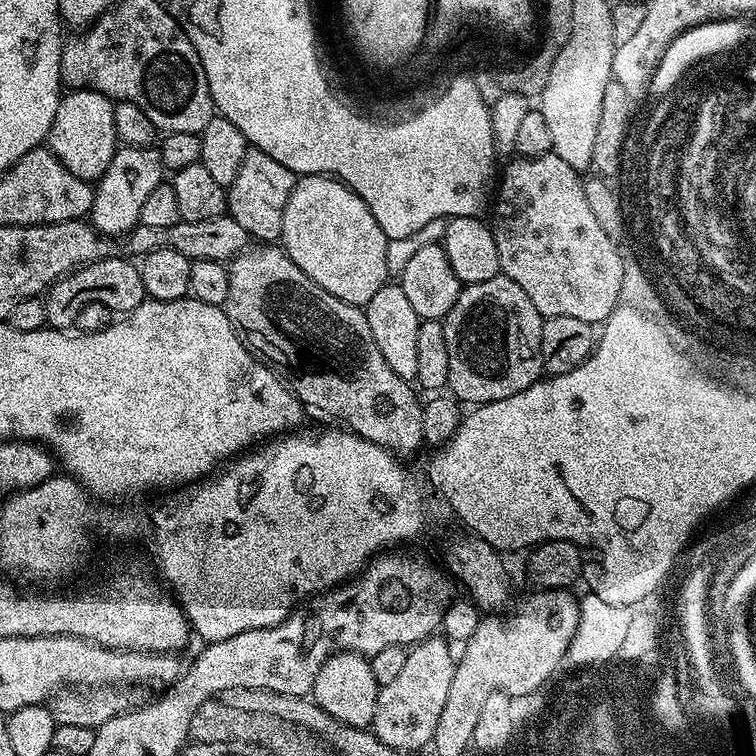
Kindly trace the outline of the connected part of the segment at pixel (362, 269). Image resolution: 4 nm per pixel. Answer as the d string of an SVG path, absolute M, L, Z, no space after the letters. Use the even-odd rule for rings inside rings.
M300 176L294 190L290 194L290 202L286 202L286 210L282 218L282 247L289 258L298 265L319 288L334 294L347 304L366 306L374 294L389 279L386 266L386 250L389 238L382 234L382 226L370 214L366 202L358 198L358 194L344 185L343 180L331 176Z

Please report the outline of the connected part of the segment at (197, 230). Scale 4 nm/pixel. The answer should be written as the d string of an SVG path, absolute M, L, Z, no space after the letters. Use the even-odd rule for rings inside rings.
M230 215L206 218L206 222L186 222L180 219L174 226L155 227L137 224L127 236L123 237L122 244L129 257L143 258L154 250L174 250L188 261L205 260L224 264L232 261L239 252L249 247L250 237L238 222Z

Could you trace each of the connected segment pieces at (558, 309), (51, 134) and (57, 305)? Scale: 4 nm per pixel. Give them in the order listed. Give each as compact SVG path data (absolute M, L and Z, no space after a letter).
M549 154L516 158L502 176L503 172L494 192L496 209L490 219L494 242L498 246L501 273L526 290L526 298L534 302L541 316L579 318L593 326L603 325L614 306L622 300L620 291L624 288L624 260L616 249L617 241L602 230L602 222L594 218L594 210L590 210L590 202L586 202L581 173L562 162L562 158Z
M91 88L68 90L61 95L54 122L48 131L46 147L53 152L78 178L89 182L99 181L114 158L118 141L114 130L116 104L109 96L94 92Z
M109 258L95 260L85 268L78 268L69 276L57 280L46 293L44 305L48 324L57 330L71 329L71 324L80 316L80 311L87 304L101 304L116 314L127 314L141 304L146 298L146 290L142 286L139 267L131 259Z

